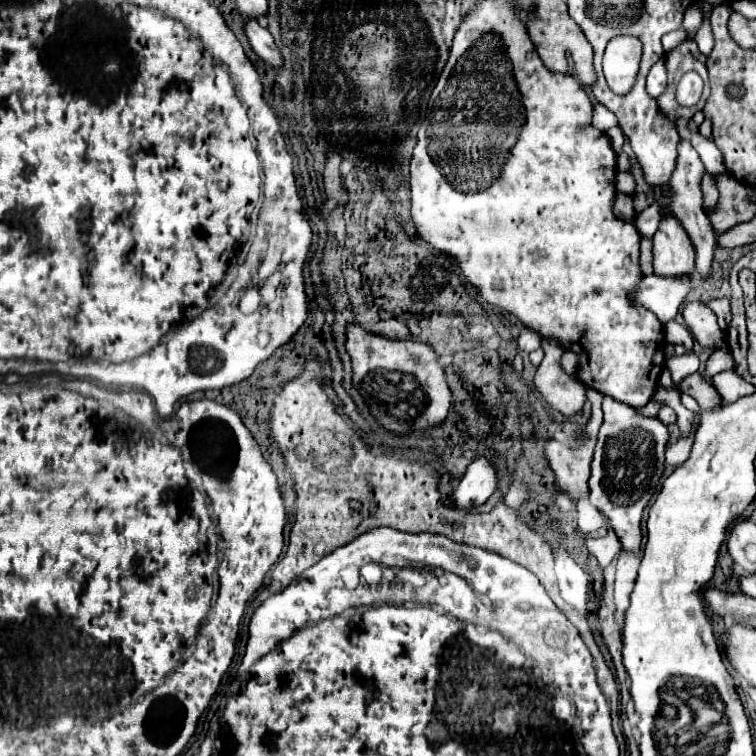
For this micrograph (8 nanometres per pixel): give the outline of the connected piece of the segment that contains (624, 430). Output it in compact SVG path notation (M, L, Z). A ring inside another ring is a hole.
M613 398L603 400L603 424L599 430L595 456L591 462L591 502L609 518L611 528L619 536L623 548L637 552L641 544L641 516L643 508L631 508L635 502L639 502L643 496L653 496L657 480L663 474L663 460L665 460L665 446L669 444L669 430L665 424L661 424L657 418L643 418L633 408L623 406L621 402L615 402Z

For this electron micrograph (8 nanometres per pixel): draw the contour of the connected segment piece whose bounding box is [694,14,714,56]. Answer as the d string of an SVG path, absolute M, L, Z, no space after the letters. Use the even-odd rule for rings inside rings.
M703 14L703 17L704 23L697 31L694 40L697 42L699 51L701 51L701 53L705 56L709 56L714 46L714 40L710 27L710 21L709 18L707 18L708 15Z

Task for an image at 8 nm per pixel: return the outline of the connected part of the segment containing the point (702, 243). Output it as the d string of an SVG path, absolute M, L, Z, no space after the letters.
M683 140L679 142L677 146L677 166L673 170L673 176L671 176L671 188L673 188L673 200L671 200L671 212L679 218L679 222L683 222L683 228L687 230L687 234L691 236L691 242L695 246L695 252L697 252L697 260L695 260L695 268L697 272L705 278L709 268L711 268L711 262L713 262L713 248L715 248L715 232L711 228L711 222L709 222L709 216L707 212L703 210L703 190L701 190L701 180L703 180L703 174L705 174L705 166L697 154L697 150L691 146L691 142Z

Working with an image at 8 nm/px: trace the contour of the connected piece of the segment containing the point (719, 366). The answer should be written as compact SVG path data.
M719 348L707 360L707 374L715 376L715 374L723 372L725 368L733 368L733 358L731 358L731 352L727 348Z

